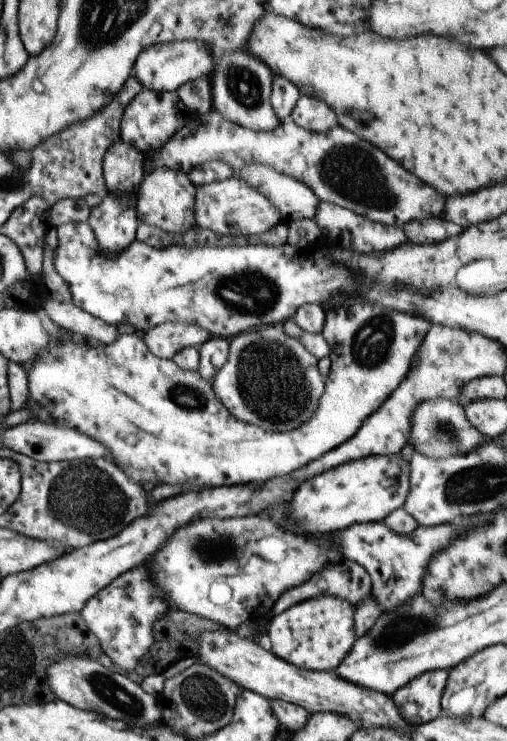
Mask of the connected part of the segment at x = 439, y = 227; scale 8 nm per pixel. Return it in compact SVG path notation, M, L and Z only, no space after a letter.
M442 217L411 220L403 226L408 240L416 244L434 244L448 237L458 236L463 231L460 225L448 222Z

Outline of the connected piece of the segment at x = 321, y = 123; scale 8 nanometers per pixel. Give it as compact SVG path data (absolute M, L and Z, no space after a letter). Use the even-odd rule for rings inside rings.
M300 95L290 118L310 132L328 132L339 125L333 108L318 97Z

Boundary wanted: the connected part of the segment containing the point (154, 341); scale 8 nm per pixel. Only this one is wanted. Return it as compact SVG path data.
M165 322L147 330L142 340L148 350L156 356L172 359L184 348L190 346L199 348L209 337L210 334L198 324Z

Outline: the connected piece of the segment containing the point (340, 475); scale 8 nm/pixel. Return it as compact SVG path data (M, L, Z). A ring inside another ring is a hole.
M400 453L390 456L369 456L362 460L347 462L338 465L306 480L294 493L291 498L290 510L288 510L288 522L298 524L304 535L330 535L337 530L346 530L352 524L362 524L367 522L380 522L385 519L390 512L404 506L404 500L410 490L410 463L406 462Z

